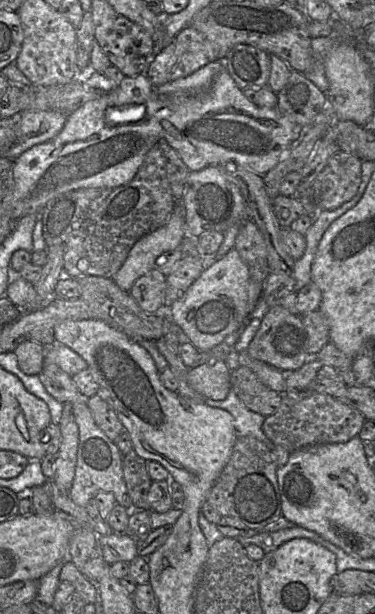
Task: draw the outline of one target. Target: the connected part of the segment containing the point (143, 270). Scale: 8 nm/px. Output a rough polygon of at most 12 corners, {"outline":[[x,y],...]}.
{"outline":[[184,207],[135,242],[112,280],[129,292],[154,269],[157,257],[178,249]]}

